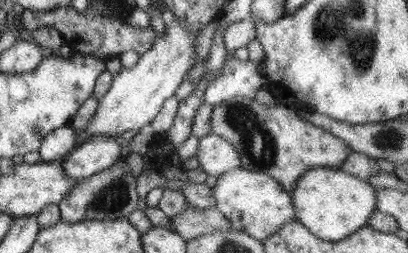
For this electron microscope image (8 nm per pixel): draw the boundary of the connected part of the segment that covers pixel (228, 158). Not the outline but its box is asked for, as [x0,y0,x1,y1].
[197,133,241,177]

